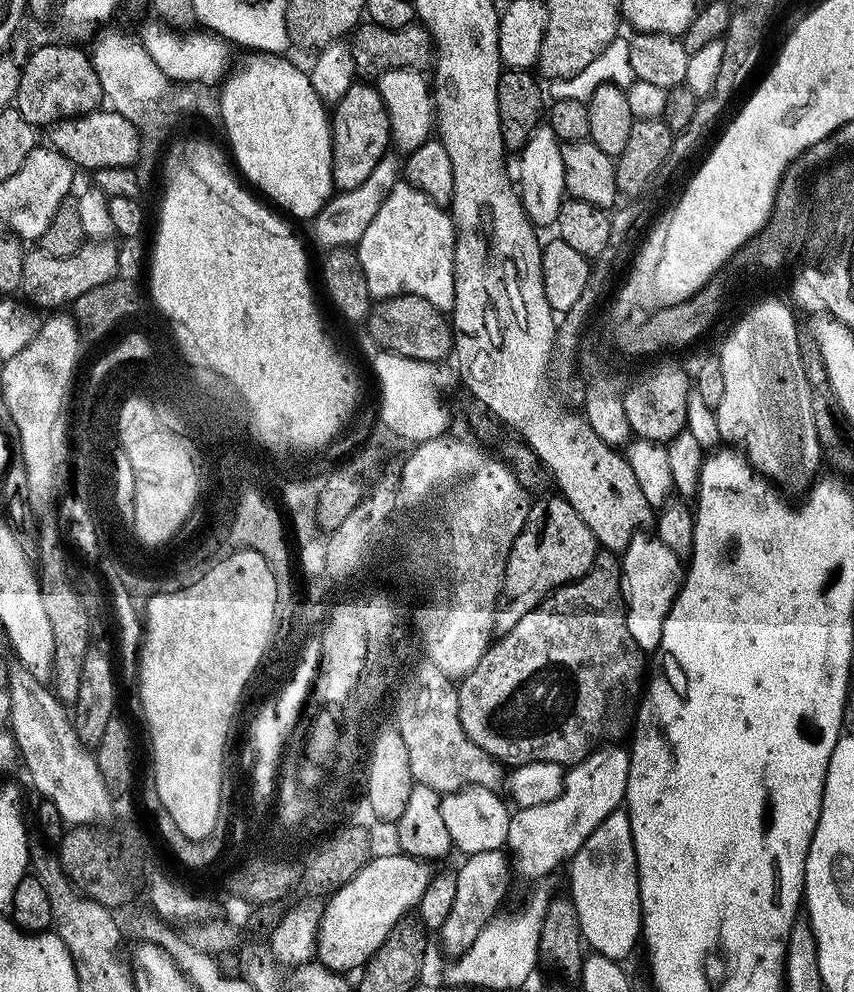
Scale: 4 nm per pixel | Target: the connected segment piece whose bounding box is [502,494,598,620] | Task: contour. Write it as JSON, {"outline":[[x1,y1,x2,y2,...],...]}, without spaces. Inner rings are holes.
{"outline":[[553,494,542,500,535,499,524,529,508,556,508,566,504,571,503,599,510,601,508,608,514,608,521,620,556,589,580,579,591,570,598,555,596,536,586,526,586,522,574,510,564,496],[520,608,520,612,518,612]]}

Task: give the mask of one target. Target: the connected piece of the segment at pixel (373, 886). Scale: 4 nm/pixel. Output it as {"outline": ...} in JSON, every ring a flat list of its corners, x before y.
{"outline":[[373,855,368,863,362,866,362,870,358,870,358,874,354,874,354,878,350,878,350,882,337,888,327,899,326,905,323,907,320,928,317,930,315,955,318,957,319,963,330,969,331,972,349,974,348,972,354,971,355,968,363,969,368,960,386,942,391,932,405,919,403,916,411,908,413,911,419,905,422,894,434,875,433,869,428,869,431,867,425,861,418,860,414,856,395,855]]}

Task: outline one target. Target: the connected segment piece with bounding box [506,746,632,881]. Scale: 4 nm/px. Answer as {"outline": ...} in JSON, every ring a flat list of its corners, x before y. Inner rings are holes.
{"outline":[[624,746,603,747,579,764,571,765,566,772,561,796,545,804,520,808,518,814,512,816,506,848,514,861,515,871,517,868,522,875,536,881,548,878,559,864,567,865,592,831,625,803,632,757,627,747,620,747]]}

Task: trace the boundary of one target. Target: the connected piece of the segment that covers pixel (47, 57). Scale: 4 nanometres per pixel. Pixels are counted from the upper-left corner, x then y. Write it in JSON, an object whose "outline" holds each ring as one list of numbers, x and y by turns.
{"outline":[[44,44,27,53,14,108,37,129,47,129,61,120,88,116,101,107,103,100,104,92,98,73,92,65,91,55,85,49,83,52,72,44]]}

